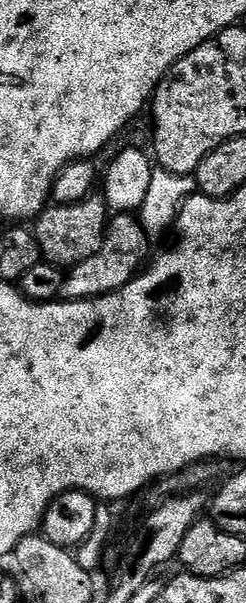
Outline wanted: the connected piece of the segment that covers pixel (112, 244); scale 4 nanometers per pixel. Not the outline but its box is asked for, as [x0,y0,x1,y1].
[61,214,151,302]

